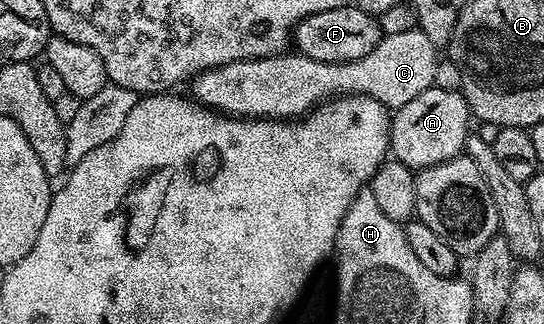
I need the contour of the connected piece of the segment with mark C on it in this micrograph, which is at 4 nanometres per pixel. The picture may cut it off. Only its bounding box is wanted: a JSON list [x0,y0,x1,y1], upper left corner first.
[189,27,437,119]

